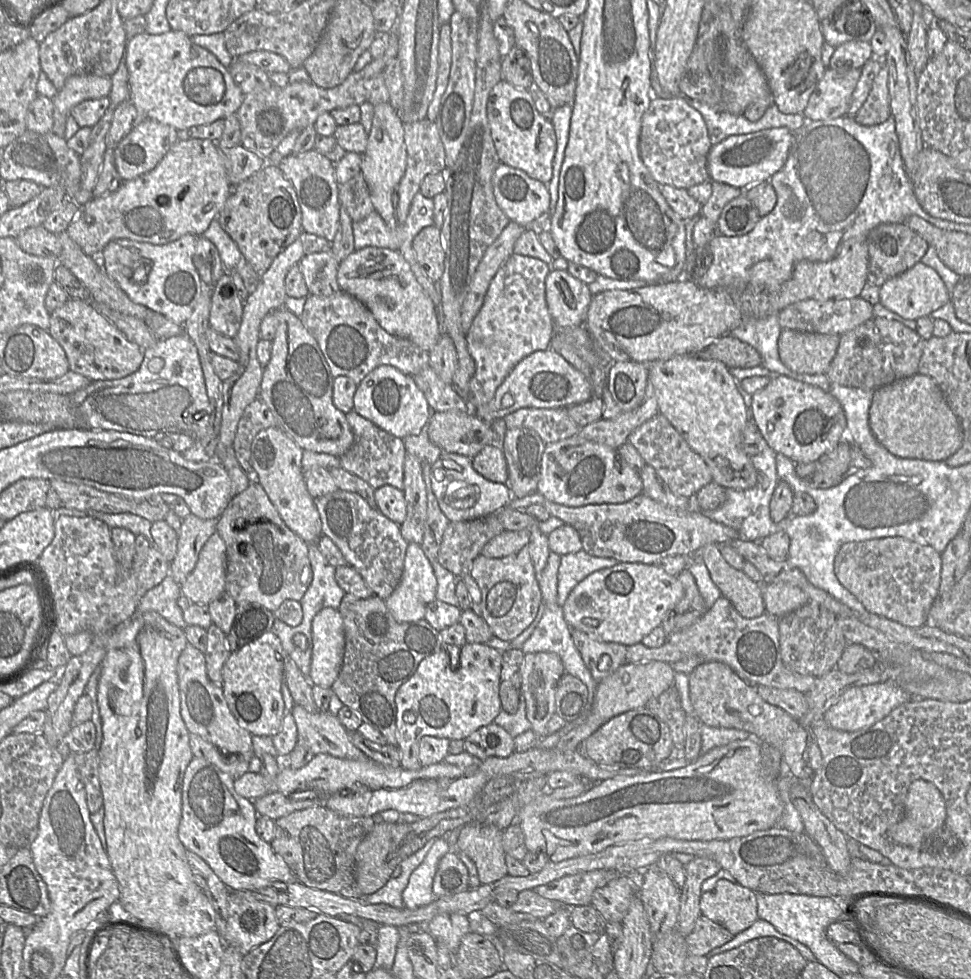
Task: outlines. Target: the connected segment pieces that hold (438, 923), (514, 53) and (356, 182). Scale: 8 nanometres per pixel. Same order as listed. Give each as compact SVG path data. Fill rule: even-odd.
M460 914L437 915L427 922L426 931L430 933L439 945L455 952L463 936L471 932L467 916Z
M516 45L502 57L501 71L502 79L519 89L529 89L533 82L530 60Z
M362 173L339 185L339 201L353 222L363 220L375 211Z

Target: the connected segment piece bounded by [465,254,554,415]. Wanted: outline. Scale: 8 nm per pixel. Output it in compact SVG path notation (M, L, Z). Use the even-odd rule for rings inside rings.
M512 254L499 268L484 297L483 305L465 334L467 350L475 362L467 403L476 415L480 406L489 404L497 388L525 357L549 349L554 322L545 298L549 265L540 259Z

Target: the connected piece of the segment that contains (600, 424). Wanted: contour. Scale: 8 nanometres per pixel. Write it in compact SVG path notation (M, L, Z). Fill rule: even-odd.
M647 382L641 404L632 411L621 412L612 419L599 419L580 429L578 436L617 449L641 424L659 413L657 398L651 383Z

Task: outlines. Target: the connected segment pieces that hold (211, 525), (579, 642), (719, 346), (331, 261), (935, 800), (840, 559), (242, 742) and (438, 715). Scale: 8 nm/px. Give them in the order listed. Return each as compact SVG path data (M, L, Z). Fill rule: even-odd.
M190 514L180 525L177 552L170 562L169 575L181 585L194 569L200 551L216 532L218 519L201 519Z
M571 630L571 635L575 647L597 683L627 663L626 646L597 640L580 630Z
M724 335L693 354L702 360L718 360L728 368L761 366L760 354L749 344L733 336Z
M330 250L305 254L298 265L310 294L331 296L341 291L337 282L338 262Z
M915 780L908 789L905 814L892 826L888 837L904 846L922 846L924 841L940 830L946 819L944 798L929 781Z
M901 536L845 543L834 561L834 571L839 582L857 598L866 611L910 627L921 627L930 622L929 611L939 595L941 568L941 554L932 546L922 545Z
M188 643L178 658L177 677L181 717L189 733L199 735L224 755L239 756L250 761L254 756L252 734L237 723L221 686L209 679L204 653Z
M465 643L454 667L449 652L443 648L424 658L415 673L398 688L395 703L401 767L409 770L421 767L418 755L423 736L464 740L478 728L493 722L501 712L501 651L485 643Z

